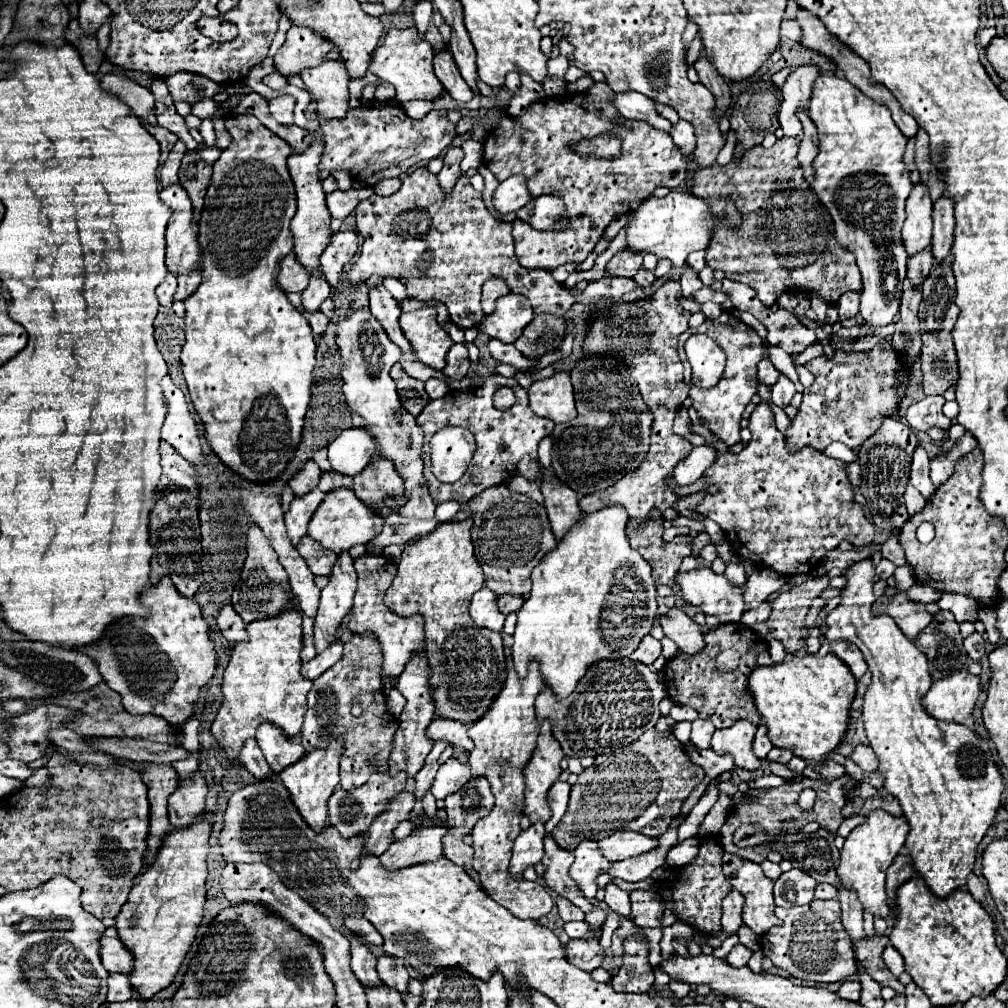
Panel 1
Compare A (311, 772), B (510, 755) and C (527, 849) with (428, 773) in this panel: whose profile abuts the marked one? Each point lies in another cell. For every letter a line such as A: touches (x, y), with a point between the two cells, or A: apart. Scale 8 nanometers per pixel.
A: apart
B: apart
C: apart

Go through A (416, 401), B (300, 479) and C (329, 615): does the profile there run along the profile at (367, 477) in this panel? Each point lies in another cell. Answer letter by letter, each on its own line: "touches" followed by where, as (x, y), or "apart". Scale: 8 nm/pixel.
A: apart
B: apart
C: apart

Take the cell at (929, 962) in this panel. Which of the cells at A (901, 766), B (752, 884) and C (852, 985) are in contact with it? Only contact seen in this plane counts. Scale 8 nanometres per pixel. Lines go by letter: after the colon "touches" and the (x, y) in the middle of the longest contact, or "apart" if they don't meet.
A: touches (932, 891)
B: apart
C: apart

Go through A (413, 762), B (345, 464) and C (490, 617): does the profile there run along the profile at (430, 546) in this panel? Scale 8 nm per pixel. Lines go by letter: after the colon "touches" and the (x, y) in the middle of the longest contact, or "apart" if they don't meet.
A: touches (430, 683)
B: apart
C: touches (473, 620)

